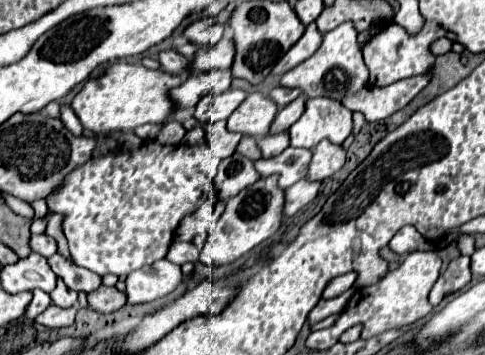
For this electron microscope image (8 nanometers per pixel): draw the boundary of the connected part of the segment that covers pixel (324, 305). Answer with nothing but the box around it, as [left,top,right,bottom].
[308,288,355,327]

